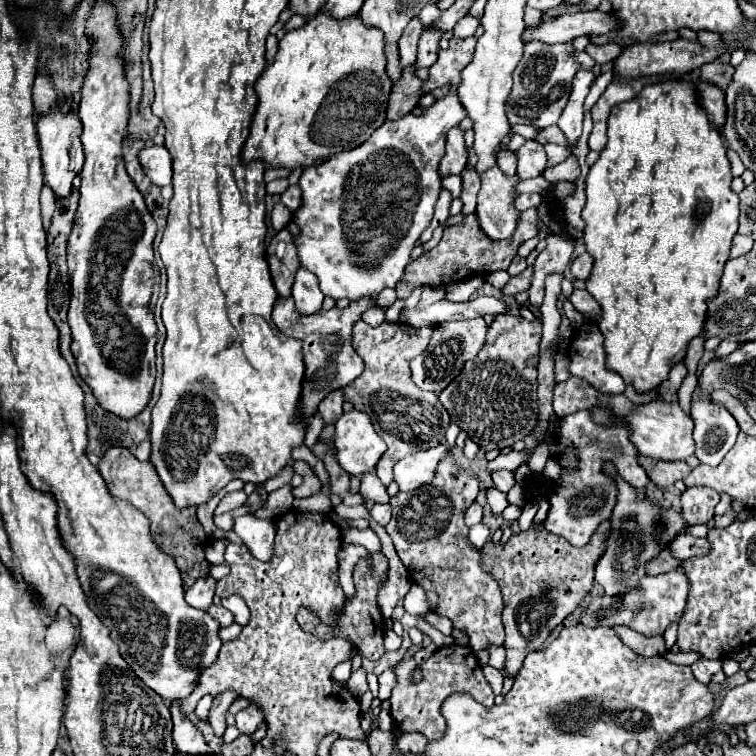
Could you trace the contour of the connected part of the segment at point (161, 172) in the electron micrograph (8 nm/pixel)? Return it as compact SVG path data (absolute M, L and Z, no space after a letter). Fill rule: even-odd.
M145 146L139 152L139 162L143 166L145 176L155 186L169 186L171 184L171 154L165 146Z

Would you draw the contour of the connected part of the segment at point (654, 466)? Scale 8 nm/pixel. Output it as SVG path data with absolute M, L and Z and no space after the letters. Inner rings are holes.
M639 456L639 464L647 472L649 480L659 488L669 488L691 472L691 466L687 466L685 462L661 462L661 460Z

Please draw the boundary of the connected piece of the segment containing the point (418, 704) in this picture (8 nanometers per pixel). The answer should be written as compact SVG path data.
M451 644L451 646L445 646L445 648L439 648L419 668L423 670L423 680L419 684L409 682L411 672L415 670L415 660L413 658L401 660L393 668L395 676L397 676L397 684L395 684L395 688L389 696L389 704L391 704L391 718L401 732L421 732L421 734L427 736L427 740L439 740L445 732L443 716L441 716L441 702L445 702L445 698L449 698L449 694L455 694L455 692L471 694L483 706L493 706L495 694L493 694L489 682L485 680L485 676L481 672L481 666L477 664L469 646Z

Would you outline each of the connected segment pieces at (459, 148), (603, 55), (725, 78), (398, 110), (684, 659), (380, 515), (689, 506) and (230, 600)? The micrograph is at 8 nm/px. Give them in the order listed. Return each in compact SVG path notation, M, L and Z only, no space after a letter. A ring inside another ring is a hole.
M449 130L447 134L447 146L445 146L445 156L439 162L439 174L441 178L451 176L451 174L461 174L463 168L467 166L467 150L465 150L465 140L463 140L463 130Z
M589 44L587 48L585 48L585 52L597 62L597 64L607 64L607 62L613 62L619 54L621 54L621 46L617 46L617 44L601 44L601 46L597 46L597 44Z
M717 60L701 66L701 78L719 86L721 90L725 90L729 86L733 72L735 72L735 68L731 64L723 64L723 62L717 62Z
M409 66L403 70L401 82L393 84L391 96L389 96L389 106L387 106L387 120L397 120L409 114L421 96L421 80L415 78L415 66Z
M665 652L665 654L661 654L661 656L663 656L665 660L669 660L669 662L673 662L673 664L687 664L687 666L701 658L701 654L699 654L699 652L679 652L679 654Z
M375 504L373 510L371 510L371 518L373 518L377 524L385 526L385 524L389 522L389 518L391 518L391 506L389 506L389 504Z
M705 486L687 488L681 494L681 514L689 524L707 524L713 518L713 510L719 502L719 494Z
M239 595L222 598L222 605L233 613L235 622L237 622L239 626L245 626L245 624L249 622L249 608ZM237 616L239 616L239 618L237 618Z

